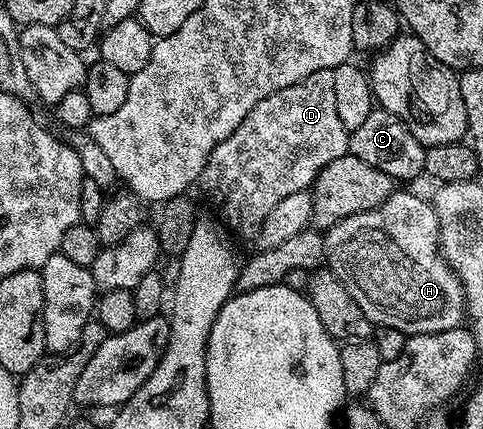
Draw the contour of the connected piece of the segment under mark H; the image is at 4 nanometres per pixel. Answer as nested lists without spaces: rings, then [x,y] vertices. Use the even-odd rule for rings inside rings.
[[[393,192],[378,208],[346,216],[324,234],[327,269],[358,300],[376,326],[398,328],[405,336],[446,332],[466,318],[464,289],[440,254],[440,229],[431,201]]]

